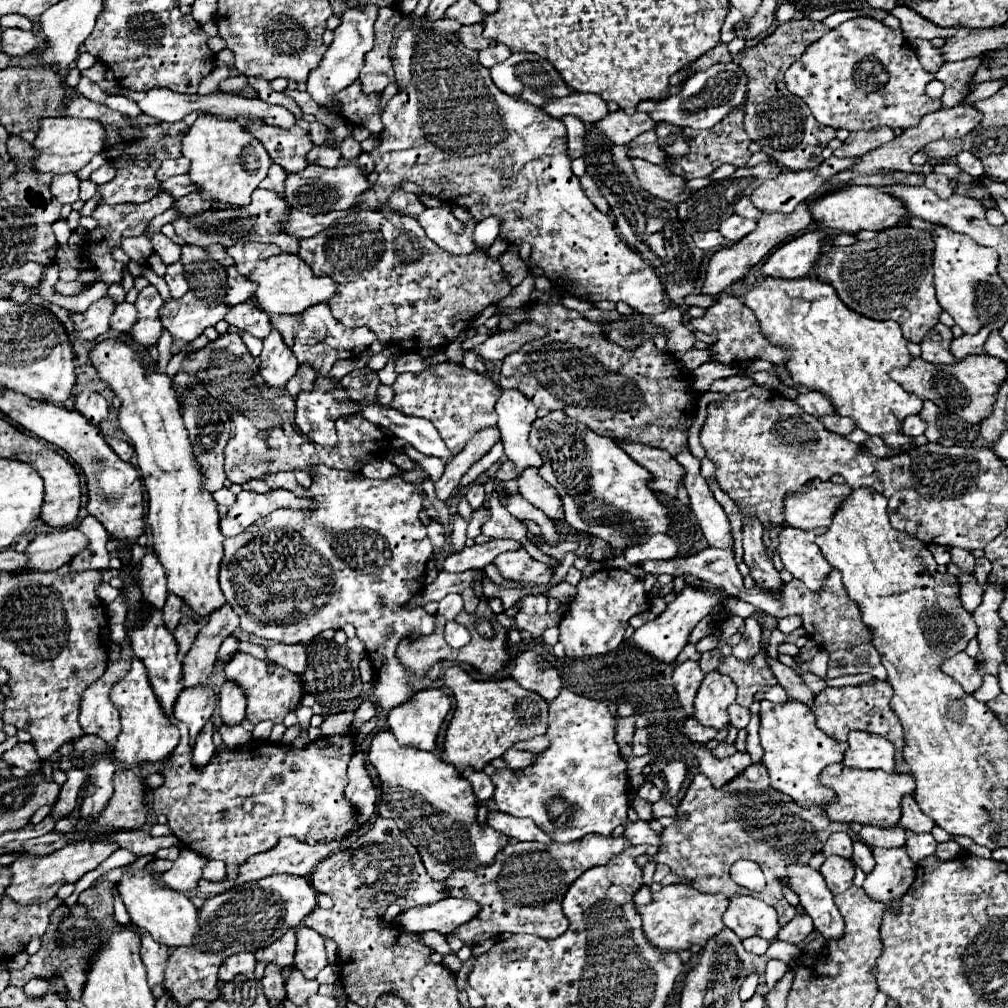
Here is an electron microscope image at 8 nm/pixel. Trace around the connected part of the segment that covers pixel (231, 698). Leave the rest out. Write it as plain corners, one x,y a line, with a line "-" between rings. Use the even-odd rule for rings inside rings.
229,680
223,682
219,690
219,710
221,718
227,726
235,726
245,718
247,696
243,696
243,688
239,684
231,684

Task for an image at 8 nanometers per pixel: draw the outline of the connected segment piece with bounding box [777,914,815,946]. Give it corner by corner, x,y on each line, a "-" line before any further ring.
803,914
803,916
795,916
787,926
783,926
781,930
779,930
779,940
783,940
783,942
789,942
789,944
801,944
811,932
813,932
815,928
813,928
813,922
811,922
811,916
807,916
807,914

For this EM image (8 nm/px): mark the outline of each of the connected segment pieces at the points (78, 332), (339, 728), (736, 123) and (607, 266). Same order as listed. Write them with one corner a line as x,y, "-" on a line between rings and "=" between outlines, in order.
101,298
89,306
87,312
83,312
83,320
75,324
73,336
79,342
93,342
101,334
109,330
109,318
115,310
115,302
111,298
=
339,712
335,716
329,716
321,724
321,734
331,736
331,734
337,734
337,732
343,732
351,726
351,720
353,720
353,712
=
735,108
735,112
729,112
729,116
725,116
719,124
715,124
715,128
709,128
705,132
685,128
683,136
685,136
685,140
689,140
691,150
689,150
687,156
683,156
683,158
669,164
671,172
683,176
685,180
691,180
691,178
701,178
701,176
711,176
725,162
729,162
737,168
745,166
749,156
751,156
751,152
749,152
751,138
747,136
747,132
743,128
743,116
745,116
745,110
=
407,16
401,20
401,24
395,28
393,32
393,44
391,44
391,60
393,60
393,68
395,68
395,76
397,76
397,84
399,84
399,92
387,102
383,114
381,114
381,120
385,124
383,132
381,132
381,144
371,152
371,158
375,160
375,172
377,172
377,182
375,186
365,192
361,196
361,202
347,210
347,212
329,212
329,214
317,214
317,216
311,216
311,214
303,214
299,210
291,210
289,214
289,220
285,224
285,232
295,236
295,238
311,238
319,232
323,232
325,228
329,228
337,218
343,218
347,216
349,212
359,212
359,210
377,210
381,208
387,198
391,196
391,192
399,190
399,184
401,180
409,180
409,182
415,182
417,186
421,186
425,192
437,196
439,200
445,200
445,202
451,202
451,204
457,204
457,206
465,206
471,216
475,220
485,220
487,216
497,216
501,218
501,236
505,236
511,244
515,246
521,246
521,244
529,244
531,246
531,262
537,264
539,268
545,270
545,276
557,284
559,288
563,288
565,292
581,298
581,300
587,300
587,302
597,302
597,300
611,300
611,302
627,302
633,310
641,312
641,314
661,314
667,310
667,304
663,302
665,300
665,288
659,280
659,276
655,274
655,270
651,268
649,262
645,262
635,250
631,250
625,242
621,242
621,238
617,236
615,232
615,224
611,224
609,216
599,212
595,208
595,204
591,204
591,200
585,196
585,192
581,190
579,186
579,178
573,174
571,170
571,158
567,154
567,130
563,128
563,122
557,120
557,118
551,118
547,116
543,110
535,108
533,104
527,104
519,98
513,98
505,92
501,92
499,88
495,88
491,76
489,76
489,70
485,66
481,66
477,62
477,52
475,50
469,50
461,44
461,40
457,38
457,30
461,28
459,22
455,20
449,20
449,18
441,18
437,22
427,22
425,18
419,20
419,24
413,24

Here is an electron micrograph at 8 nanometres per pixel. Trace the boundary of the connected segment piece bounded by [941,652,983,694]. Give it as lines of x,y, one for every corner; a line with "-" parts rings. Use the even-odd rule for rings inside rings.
959,652
959,654
955,654
953,658
945,660
945,662
941,664
941,670
943,670
945,674
953,676
953,678
963,686
963,690
965,690
967,694
973,694
975,690
981,688
983,678
981,678
981,674
979,674
977,668
975,668
975,660
973,660
971,656
967,656
965,652

